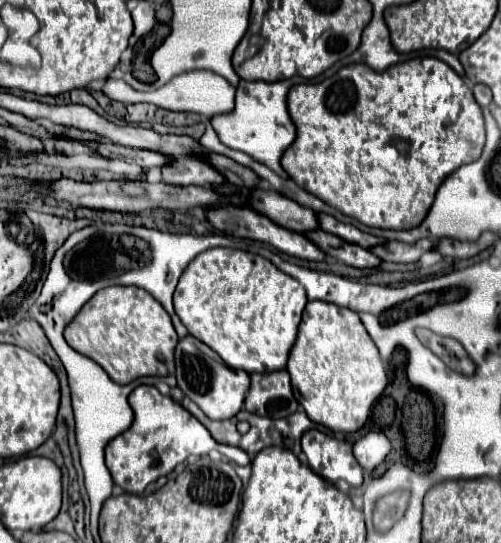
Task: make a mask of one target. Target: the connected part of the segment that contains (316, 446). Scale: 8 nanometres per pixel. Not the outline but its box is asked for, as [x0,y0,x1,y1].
[302,429,362,487]

